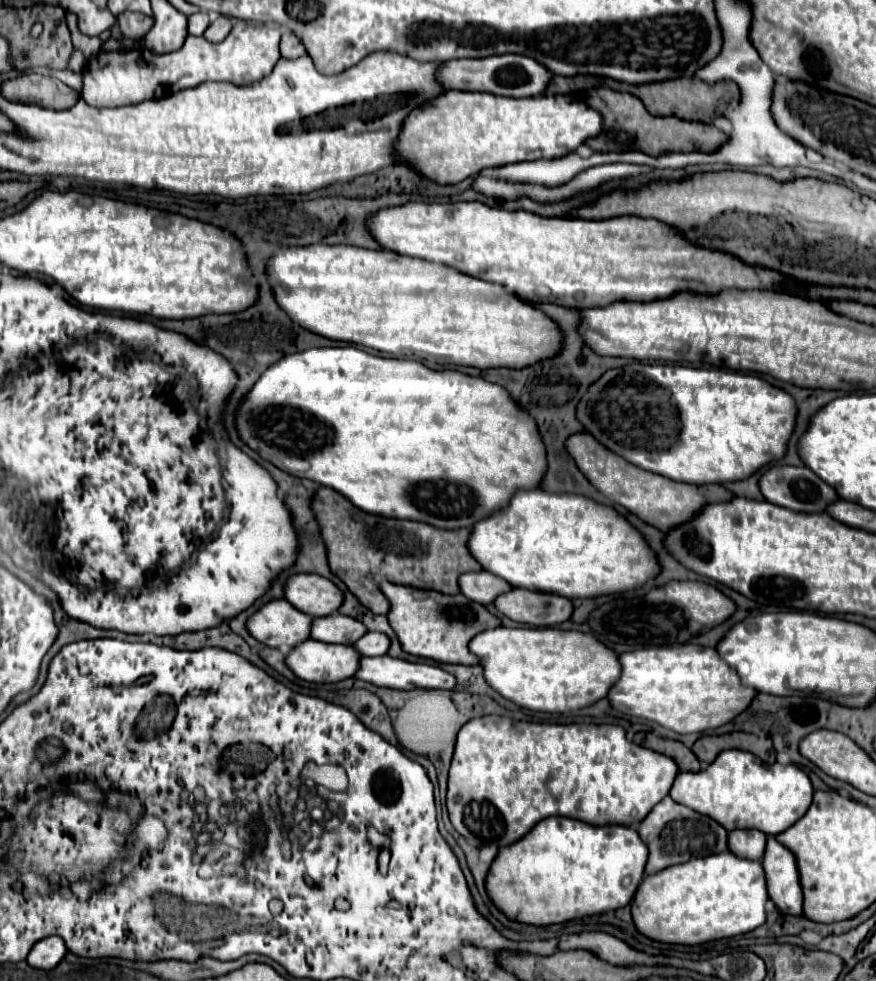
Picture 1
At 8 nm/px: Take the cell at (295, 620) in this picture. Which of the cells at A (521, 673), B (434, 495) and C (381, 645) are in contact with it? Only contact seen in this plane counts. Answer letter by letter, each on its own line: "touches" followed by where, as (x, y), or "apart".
A: apart
B: apart
C: apart

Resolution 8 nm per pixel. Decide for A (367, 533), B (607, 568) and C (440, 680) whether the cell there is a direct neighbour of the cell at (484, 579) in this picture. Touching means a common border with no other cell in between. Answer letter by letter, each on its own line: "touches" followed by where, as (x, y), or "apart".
A: touches (461, 574)
B: touches (498, 576)
C: apart

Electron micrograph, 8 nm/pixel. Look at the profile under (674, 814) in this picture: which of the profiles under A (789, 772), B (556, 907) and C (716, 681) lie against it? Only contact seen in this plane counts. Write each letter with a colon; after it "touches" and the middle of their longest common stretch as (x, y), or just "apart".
A: touches (699, 812)
B: touches (647, 849)
C: apart

